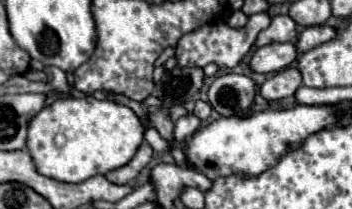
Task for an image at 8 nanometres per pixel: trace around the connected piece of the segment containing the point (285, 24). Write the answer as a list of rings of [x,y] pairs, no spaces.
[[[275,16],[271,24],[259,32],[255,46],[267,46],[273,42],[295,42],[297,40],[297,24],[291,16]]]

